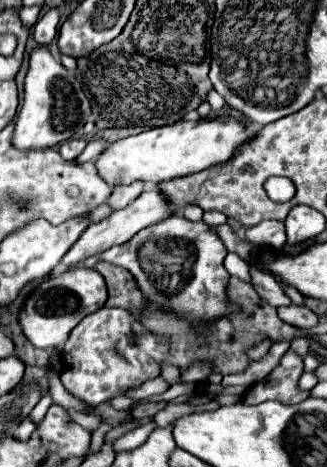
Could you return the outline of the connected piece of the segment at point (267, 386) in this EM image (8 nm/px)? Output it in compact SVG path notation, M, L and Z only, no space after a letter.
M288 351L280 365L260 383L256 383L252 389L248 389L242 397L242 403L248 405L256 405L268 399L276 399L282 403L298 403L304 401L310 393L302 393L298 389L298 379L302 375L304 363L300 359L300 355L296 355L294 351Z

